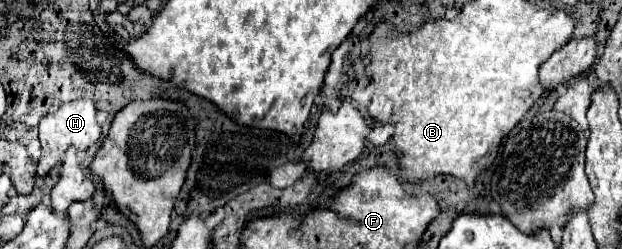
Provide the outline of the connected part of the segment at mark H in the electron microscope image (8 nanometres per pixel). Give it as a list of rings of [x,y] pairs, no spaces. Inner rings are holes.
[[[76,99],[70,103],[62,103],[58,107],[58,111],[48,113],[46,117],[42,117],[40,121],[40,143],[42,143],[42,157],[40,157],[40,171],[38,175],[44,177],[48,175],[48,171],[60,163],[64,151],[74,145],[78,149],[86,149],[90,145],[94,145],[102,135],[102,127],[96,121],[96,103],[92,99]]]

